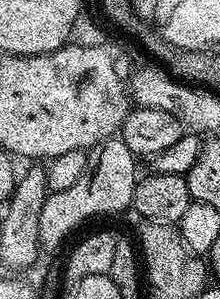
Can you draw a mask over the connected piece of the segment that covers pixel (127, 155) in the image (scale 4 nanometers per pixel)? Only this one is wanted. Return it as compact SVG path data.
M119 136L109 137L107 141L100 142L97 148L88 153L86 175L82 175L82 179L78 179L78 183L74 183L74 187L48 194L46 203L42 207L42 219L38 219L41 246L45 250L56 249L83 221L88 221L91 217L100 217L103 213L120 213L124 208L127 210L134 199L138 180L136 164L138 164L136 154L130 151L130 147L126 147L126 143L121 141Z

